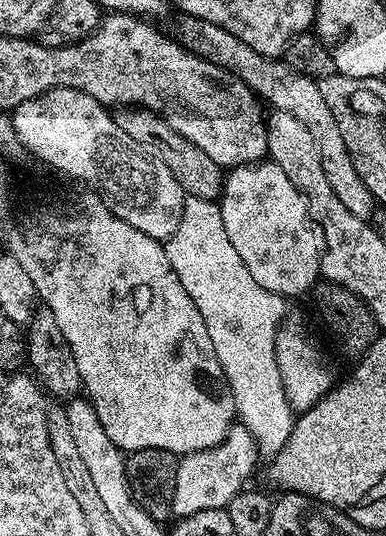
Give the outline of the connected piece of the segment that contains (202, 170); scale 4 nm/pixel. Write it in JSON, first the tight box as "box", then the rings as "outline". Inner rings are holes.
{"box":[114,106,225,200],"outline":[[[144,106],[119,107],[114,117],[118,128],[122,128],[122,132],[130,136],[130,140],[138,140],[138,144],[142,144],[164,161],[166,168],[170,168],[174,180],[178,180],[187,197],[202,200],[219,199],[224,190],[225,171],[218,164],[214,164],[214,160],[210,160],[210,156],[206,156],[206,152],[202,152],[198,144],[190,144],[190,140],[186,140],[182,132],[174,132],[174,128],[170,128],[170,124],[162,120],[162,116]]]}

